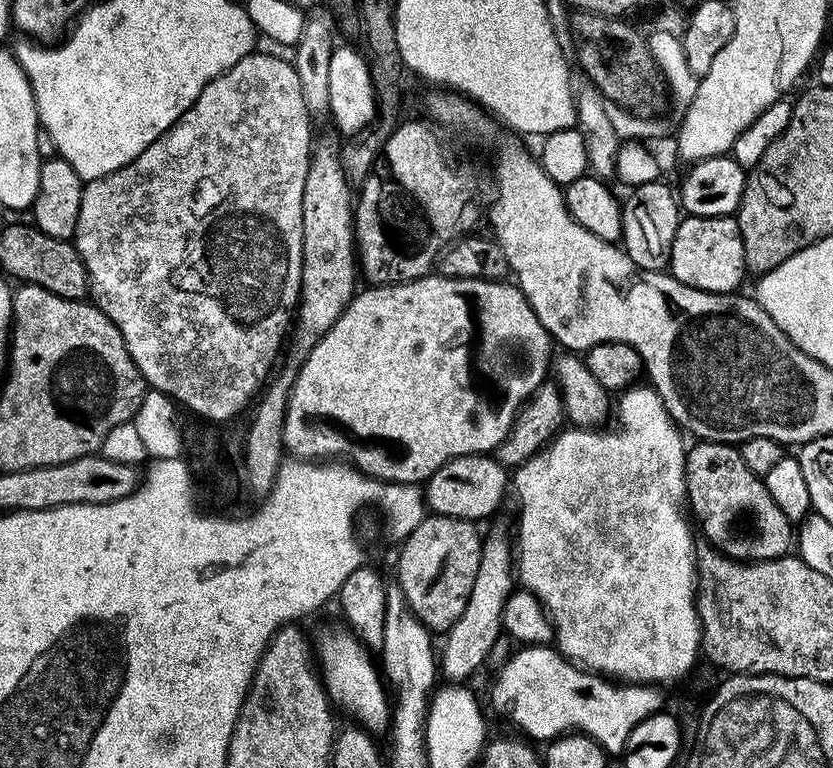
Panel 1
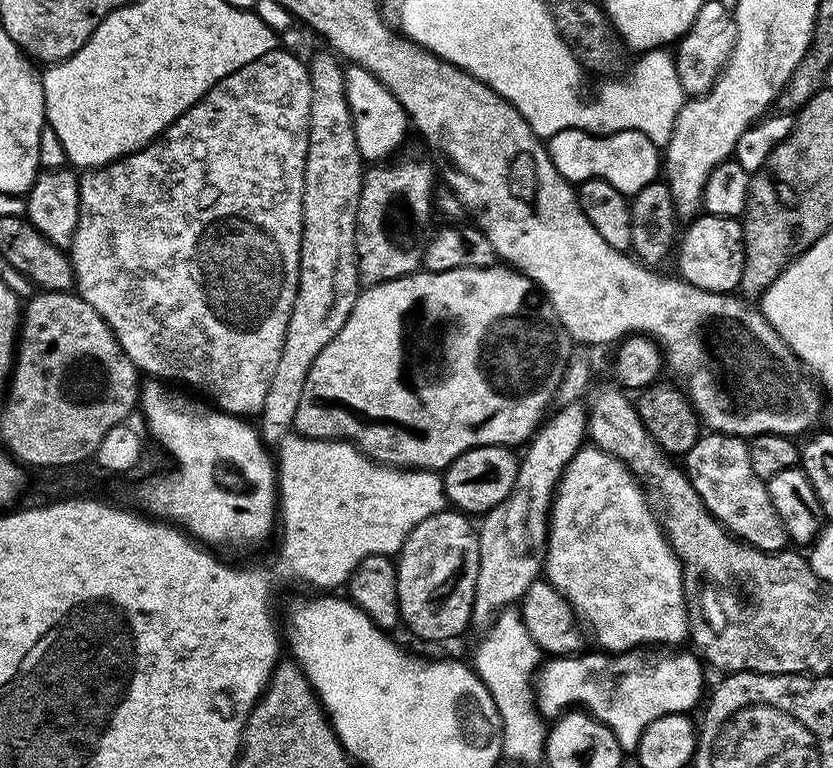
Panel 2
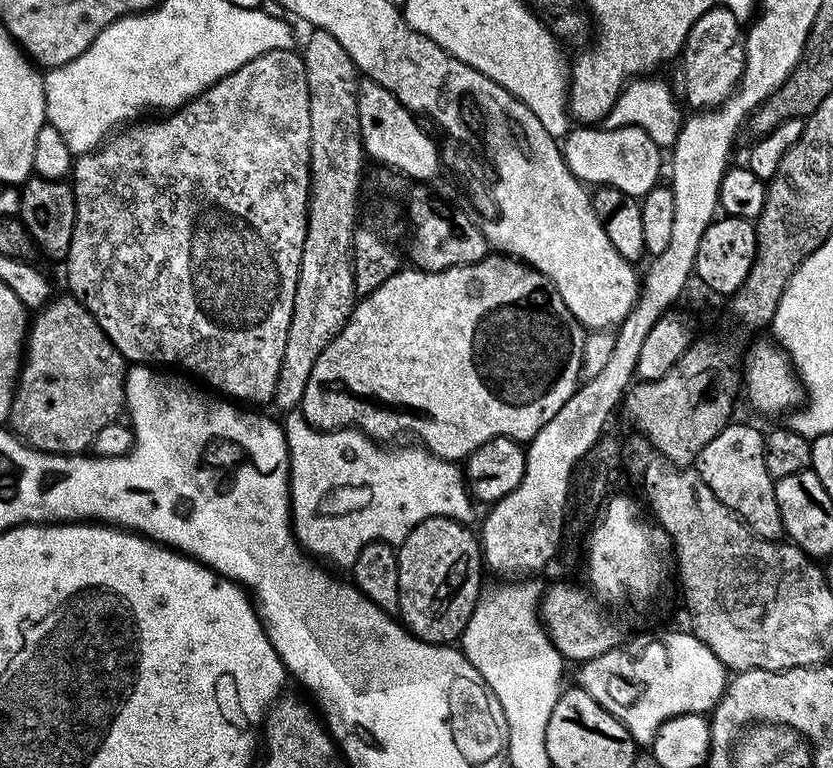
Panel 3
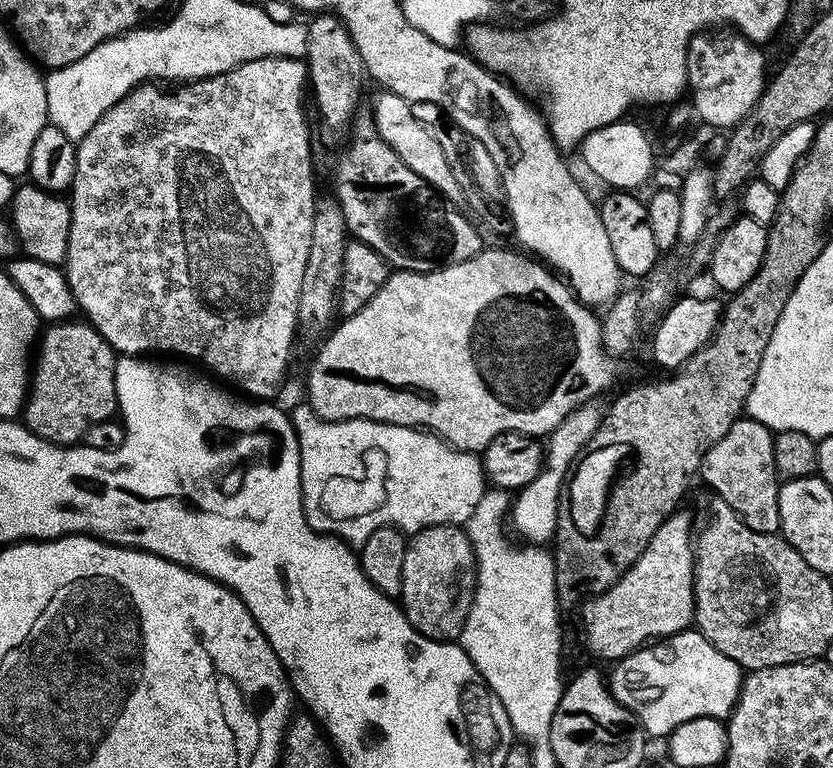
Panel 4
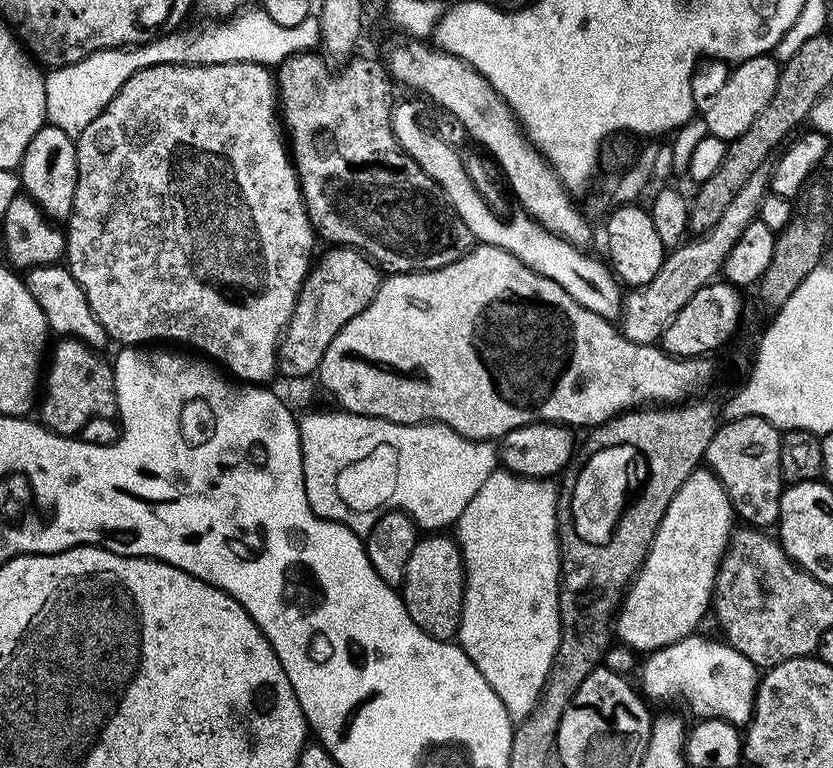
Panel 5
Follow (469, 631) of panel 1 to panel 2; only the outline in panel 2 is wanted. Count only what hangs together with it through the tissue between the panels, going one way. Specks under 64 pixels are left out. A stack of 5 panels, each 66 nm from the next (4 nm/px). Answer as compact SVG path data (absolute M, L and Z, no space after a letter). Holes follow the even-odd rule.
M577 402L559 407L556 412L552 418L550 416L536 430L532 439L527 441L526 447L523 449L523 451L525 450L524 456L522 452L522 459L520 460L520 473L516 475L516 481L508 497L498 506L494 506L488 512L483 513L481 520L484 521L479 521L478 562L480 569L478 570L474 610L470 621L473 629L488 629L500 617L501 612L523 600L526 590L530 590L530 586L535 580L541 579L550 531L550 509L556 494L556 486L560 483L560 478L563 476L568 463L576 457L576 453L580 451L589 435L588 413L583 403Z

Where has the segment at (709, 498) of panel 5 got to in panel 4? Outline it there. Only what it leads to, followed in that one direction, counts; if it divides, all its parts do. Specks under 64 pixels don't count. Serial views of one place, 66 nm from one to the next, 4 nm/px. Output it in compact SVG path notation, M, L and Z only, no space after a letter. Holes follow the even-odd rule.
M677 510L662 522L627 572L601 596L591 597L583 605L585 646L607 662L615 662L649 642L685 631L696 614L695 581L694 528L692 532L687 514Z

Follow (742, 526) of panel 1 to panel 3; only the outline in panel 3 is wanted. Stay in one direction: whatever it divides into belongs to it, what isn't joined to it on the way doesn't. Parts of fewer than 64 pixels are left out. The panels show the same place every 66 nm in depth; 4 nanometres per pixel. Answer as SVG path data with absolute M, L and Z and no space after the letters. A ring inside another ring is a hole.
M729 422L698 454L696 472L714 490L714 498L740 517L755 536L763 540L780 540L785 535L782 514L778 510L772 475L766 470L765 433L748 424Z

